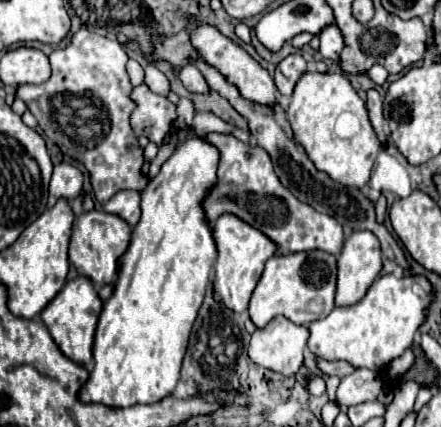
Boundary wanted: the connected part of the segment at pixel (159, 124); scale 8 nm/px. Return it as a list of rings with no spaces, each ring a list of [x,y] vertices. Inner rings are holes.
[[[147,85],[135,87],[131,97],[137,105],[131,113],[135,135],[147,135],[149,141],[161,145],[169,131],[169,123],[175,119],[175,105],[167,97],[149,91]]]

